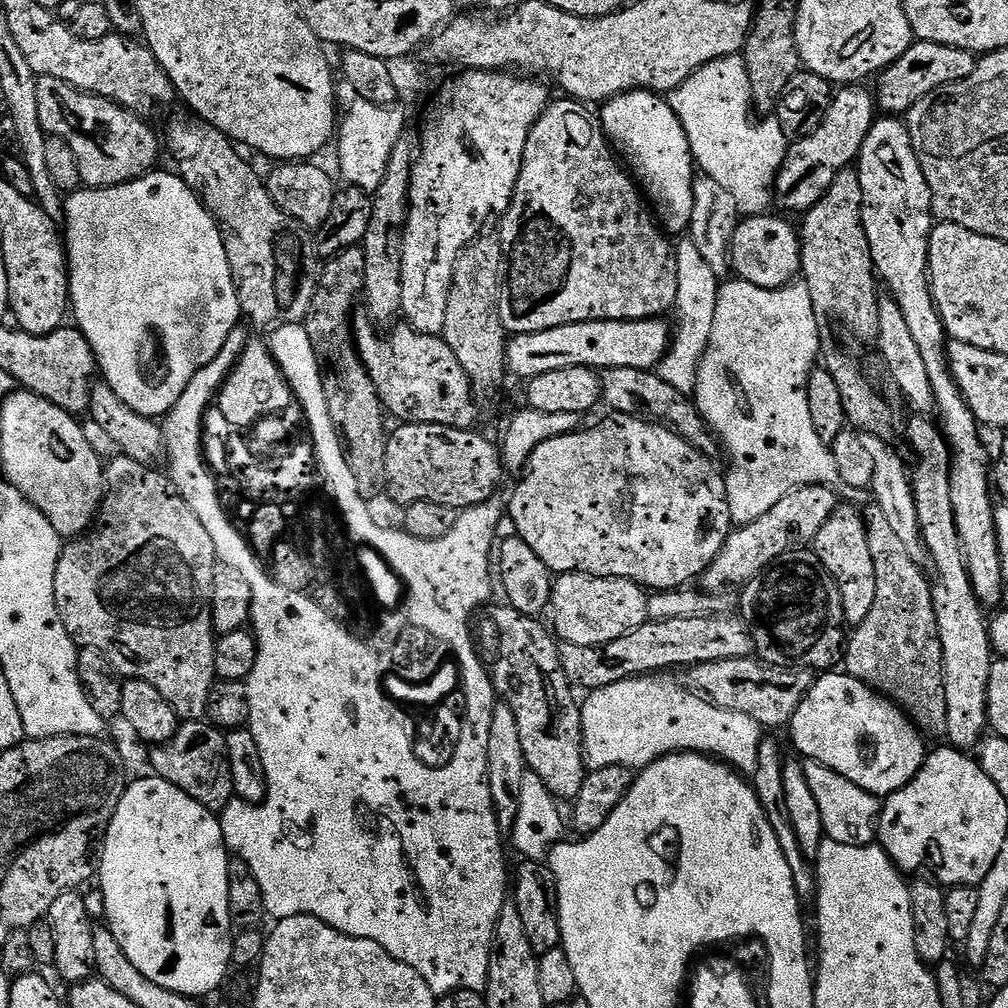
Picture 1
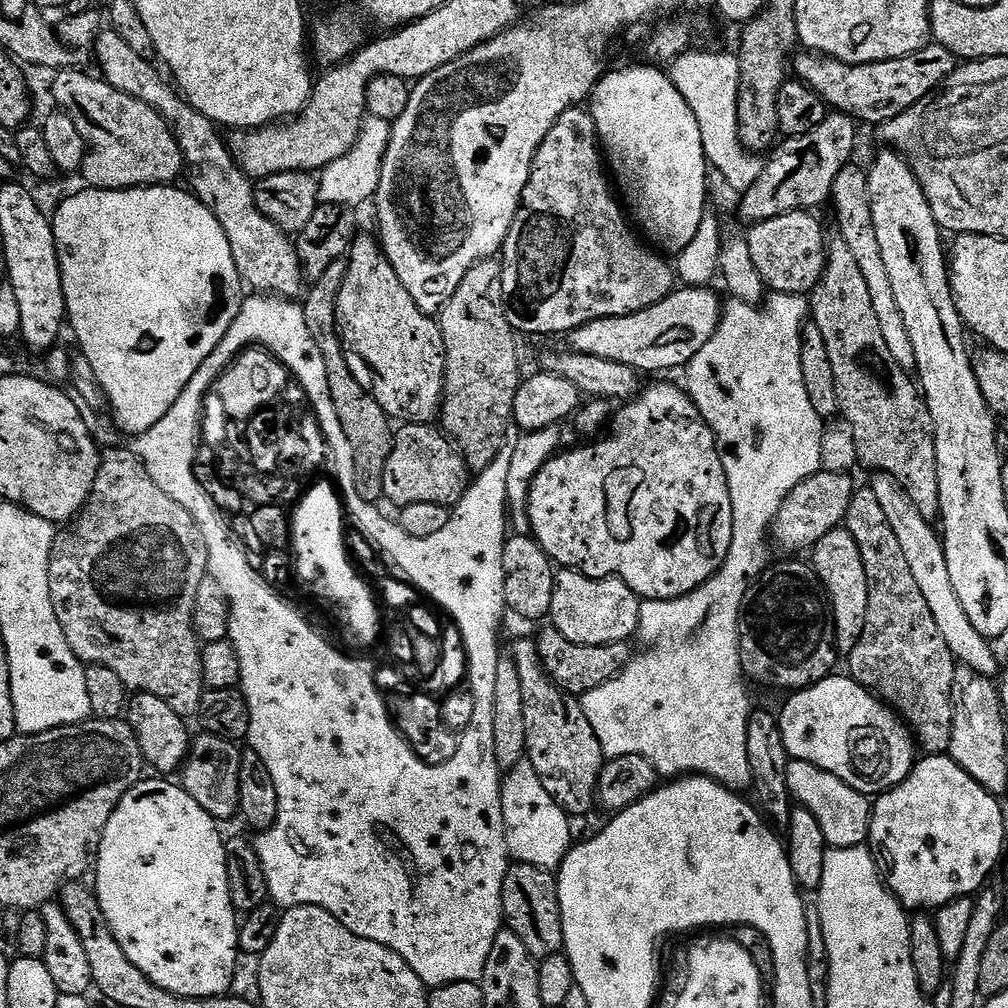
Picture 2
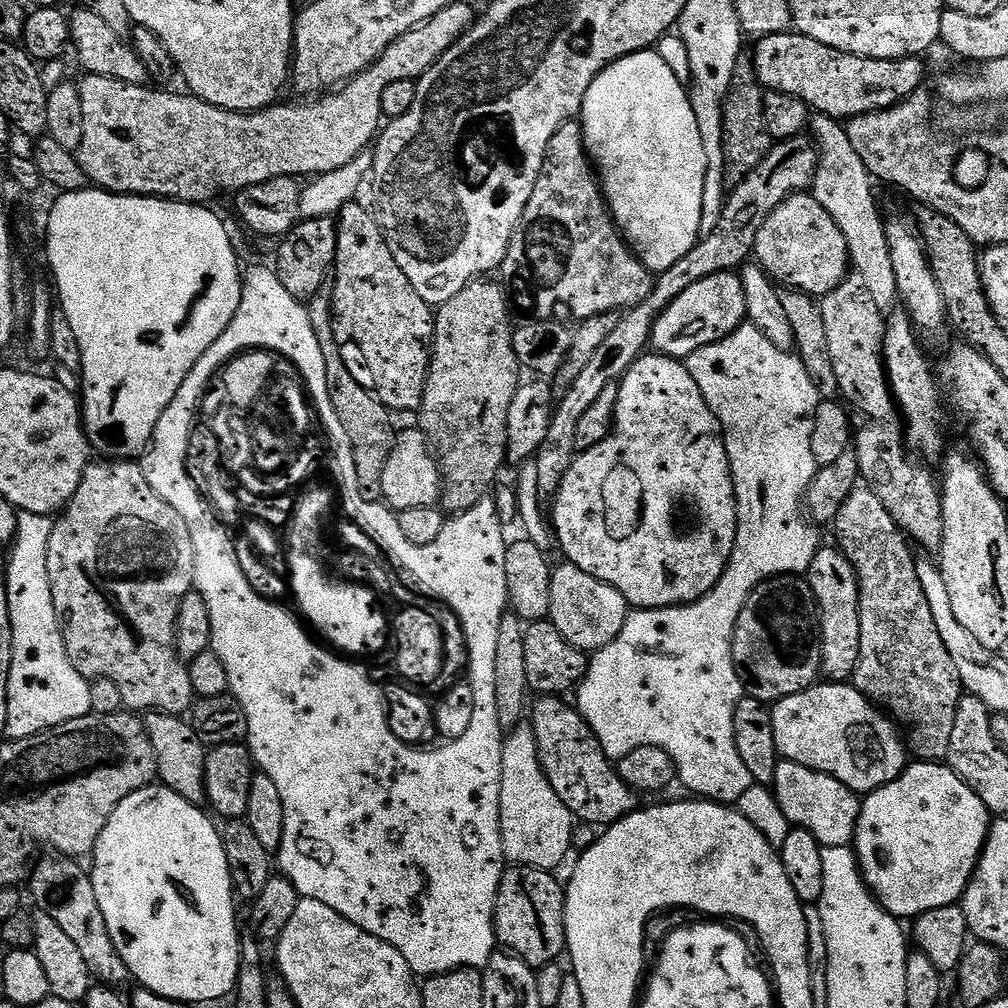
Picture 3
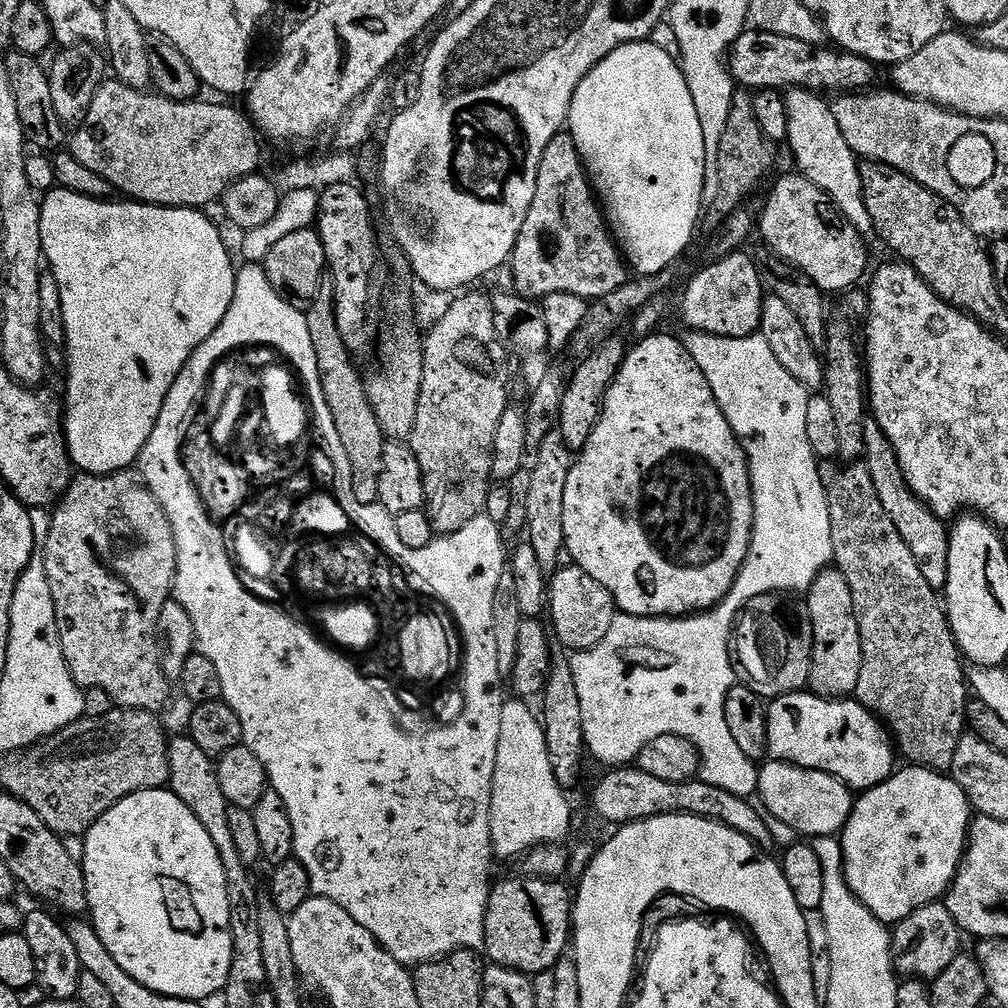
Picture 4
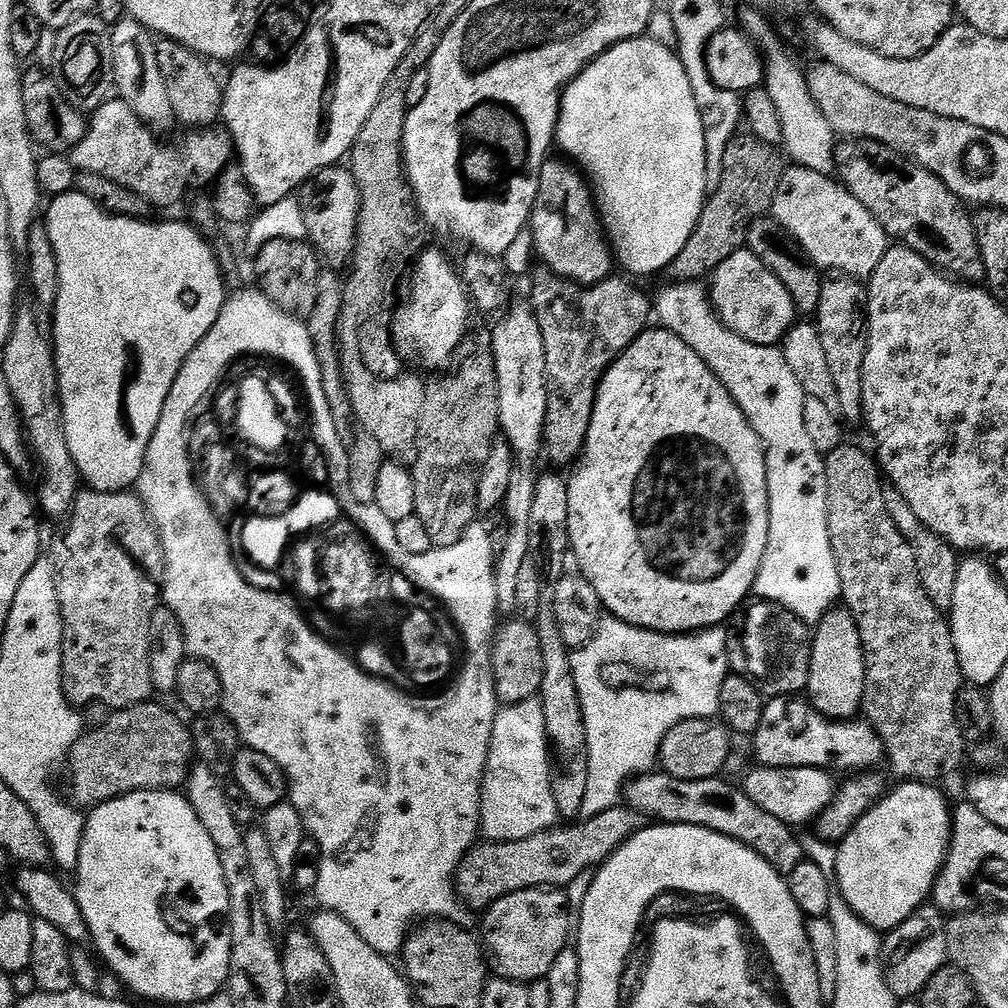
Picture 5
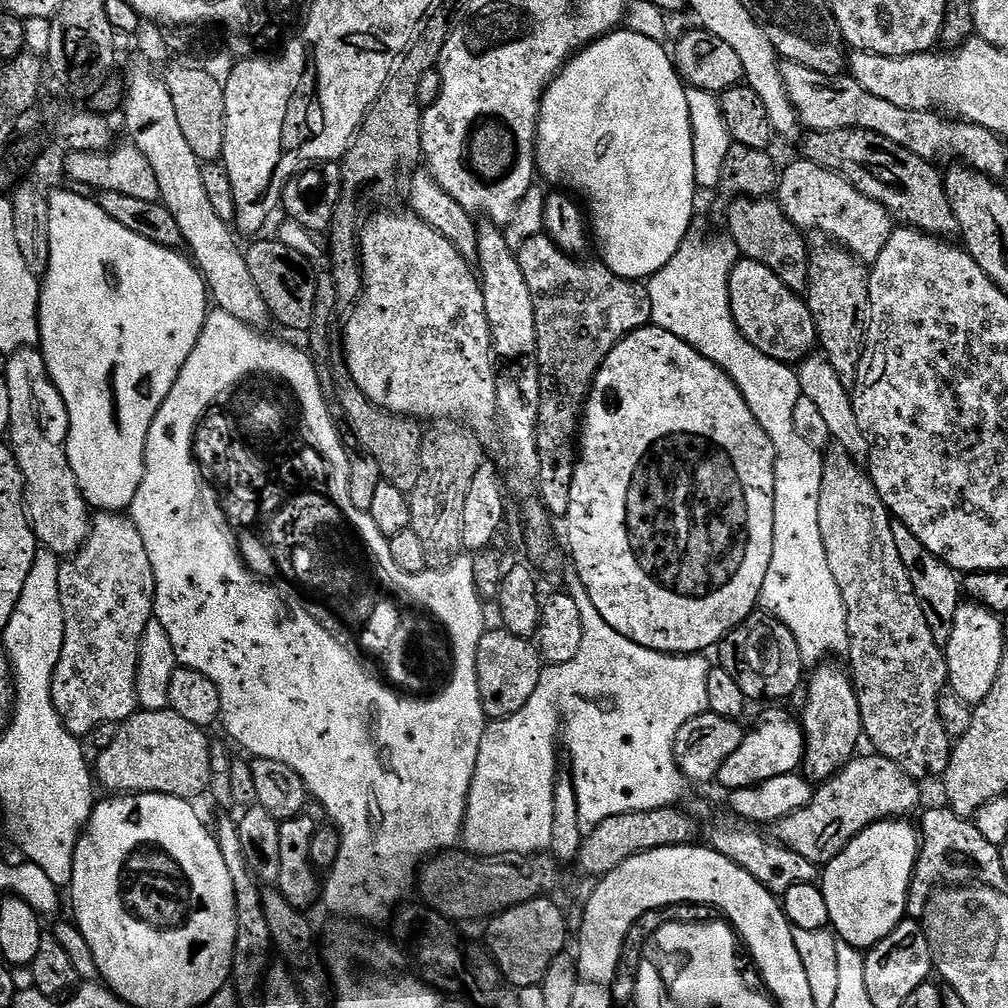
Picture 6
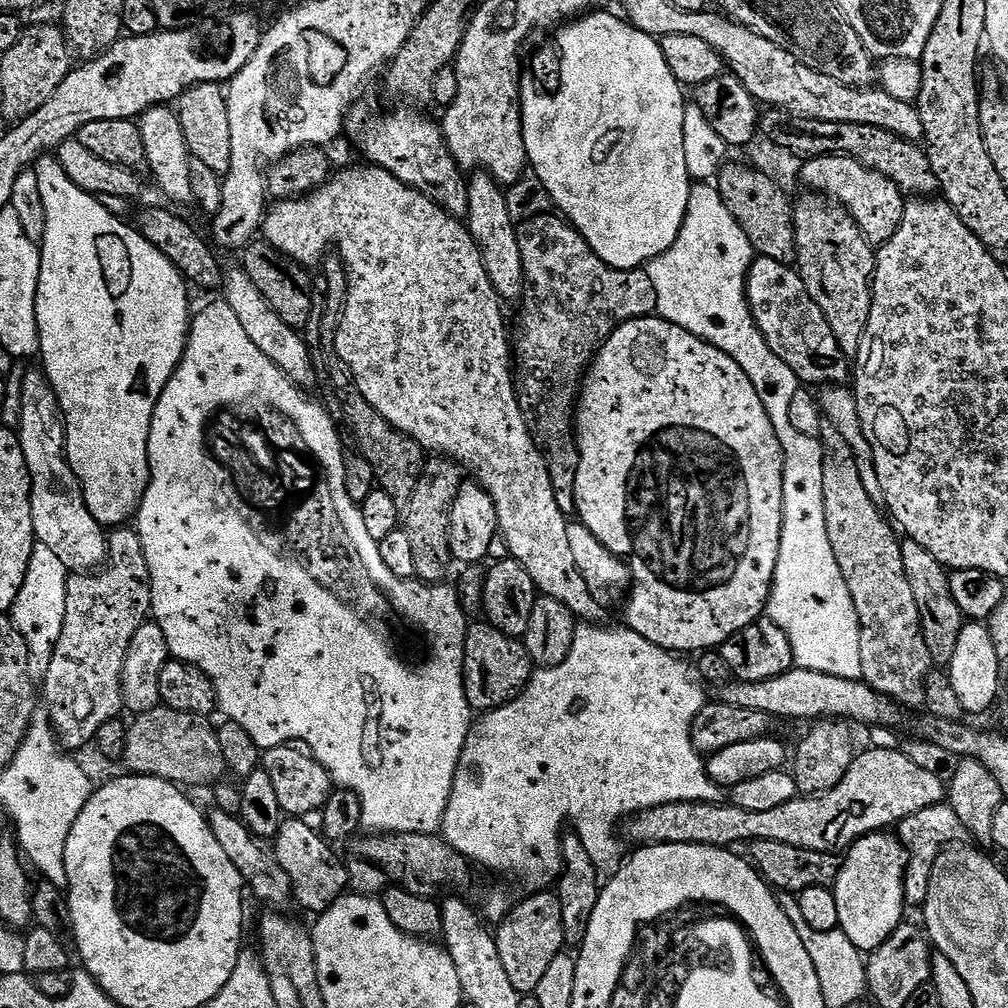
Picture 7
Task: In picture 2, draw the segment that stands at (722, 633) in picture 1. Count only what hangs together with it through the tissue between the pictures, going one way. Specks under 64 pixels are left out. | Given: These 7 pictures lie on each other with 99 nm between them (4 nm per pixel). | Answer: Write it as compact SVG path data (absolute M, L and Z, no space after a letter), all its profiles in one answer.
M545 626L540 636L535 637L536 649L540 655L540 665L546 674L555 682L563 692L582 698L590 690L610 682L632 660L634 649L631 643L610 644L608 646L578 646L570 642L570 638L562 638L557 628Z

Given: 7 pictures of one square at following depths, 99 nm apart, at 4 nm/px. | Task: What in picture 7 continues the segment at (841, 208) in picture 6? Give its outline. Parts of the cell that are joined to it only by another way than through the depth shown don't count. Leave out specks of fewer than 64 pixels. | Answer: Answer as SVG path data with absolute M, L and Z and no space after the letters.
M816 156L799 166L800 180L808 187L805 189L843 206L869 244L879 246L894 238L902 222L906 196L894 182L890 182L890 178L862 166L862 162L849 156Z

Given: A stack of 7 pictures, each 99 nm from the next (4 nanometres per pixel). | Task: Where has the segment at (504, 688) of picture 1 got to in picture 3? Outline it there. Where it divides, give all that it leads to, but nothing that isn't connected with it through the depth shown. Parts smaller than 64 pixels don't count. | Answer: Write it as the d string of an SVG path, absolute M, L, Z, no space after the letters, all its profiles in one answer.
M540 696L537 704L530 708L530 727L536 739L536 753L540 769L546 774L550 786L554 786L554 794L562 798L562 802L570 809L577 821L585 820L588 824L604 824L611 826L623 816L637 811L641 807L641 797L620 777L619 771L614 767L613 761L602 750L600 739L594 730L588 727L583 715L576 712L567 704L567 699L560 696Z

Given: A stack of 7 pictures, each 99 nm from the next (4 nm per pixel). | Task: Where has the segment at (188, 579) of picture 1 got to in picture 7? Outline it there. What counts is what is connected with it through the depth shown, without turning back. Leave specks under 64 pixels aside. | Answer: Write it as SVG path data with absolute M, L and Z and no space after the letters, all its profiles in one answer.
M117 527L109 531L107 537L106 566L91 574L72 574L68 577L62 634L58 634L50 666L42 672L44 676L42 704L43 707L44 704L48 707L46 709L48 722L52 726L52 731L56 733L61 748L65 750L75 750L83 744L92 742L95 732L104 722L115 720L121 715L120 671L134 634L152 611L150 570L146 566L146 554L142 554L142 542L135 527Z

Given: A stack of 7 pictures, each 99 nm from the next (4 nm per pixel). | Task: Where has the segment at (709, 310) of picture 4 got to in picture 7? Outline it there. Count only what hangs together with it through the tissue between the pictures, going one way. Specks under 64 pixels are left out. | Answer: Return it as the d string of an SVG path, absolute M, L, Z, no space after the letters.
M756 256L748 271L746 282L748 305L752 311L754 322L766 338L766 346L794 370L801 385L840 386L850 376L850 360L838 346L834 338L834 330L830 330L830 322L826 322L826 314L810 298L810 290L806 290L806 282L802 282L799 271L795 267L774 262L774 258Z

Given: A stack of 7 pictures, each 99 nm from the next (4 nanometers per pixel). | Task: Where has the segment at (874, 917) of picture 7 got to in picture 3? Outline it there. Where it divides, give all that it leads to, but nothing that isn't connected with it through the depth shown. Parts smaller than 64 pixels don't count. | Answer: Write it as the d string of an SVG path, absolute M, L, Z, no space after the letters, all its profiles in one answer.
M909 763L904 771L900 773L900 777L898 777L897 780L892 780L889 784L881 788L875 788L873 792L869 792L863 797L854 841L856 859L860 861L860 873L863 874L864 882L868 885L870 891L872 891L872 895L875 896L876 901L878 901L890 915L896 917L896 919L901 922L911 921L917 916L926 914L930 910L938 910L942 906L950 906L951 904L957 903L957 901L963 897L966 886L974 874L976 864L980 860L984 843L988 837L989 823L990 813L988 807L982 802L982 798L978 798L978 794L974 794L974 790L970 790L970 786L966 786L964 779L952 768L948 767L947 763Z

